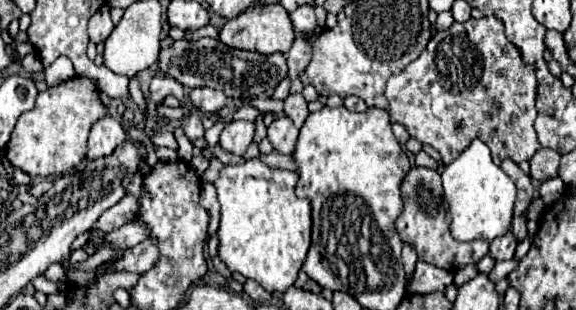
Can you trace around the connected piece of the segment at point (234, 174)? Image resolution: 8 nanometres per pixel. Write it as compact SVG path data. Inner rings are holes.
M253 158L241 166L225 166L213 184L221 204L219 258L231 272L241 272L269 292L291 288L311 244L311 206L295 196L297 172L273 170Z

